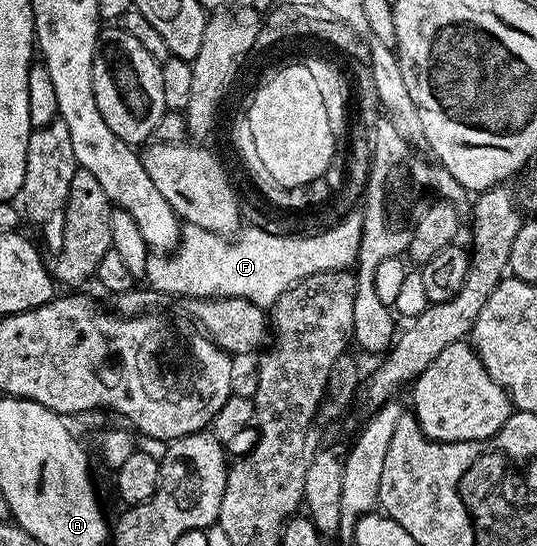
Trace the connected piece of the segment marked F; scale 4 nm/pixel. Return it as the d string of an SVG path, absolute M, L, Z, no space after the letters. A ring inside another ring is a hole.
M355 209L334 224L335 227L327 226L314 236L274 236L262 228L247 226L231 239L186 225L169 257L152 257L148 261L144 279L150 289L171 297L179 295L185 301L247 299L257 307L270 309L290 286L304 277L355 266L354 258L359 258L362 240L362 211Z

